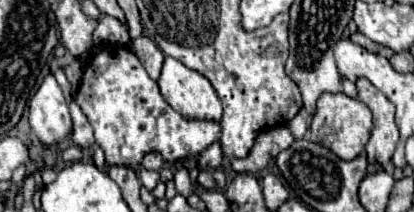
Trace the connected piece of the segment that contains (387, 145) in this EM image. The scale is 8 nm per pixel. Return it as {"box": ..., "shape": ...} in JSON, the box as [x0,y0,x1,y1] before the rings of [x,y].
{"box":[356,78,398,166],"shape":[[[358,78],[356,88],[358,88],[358,98],[374,114],[372,136],[370,136],[370,142],[366,144],[368,162],[384,166],[390,162],[396,142],[398,142],[398,128],[394,124],[394,106],[366,78]]]}

